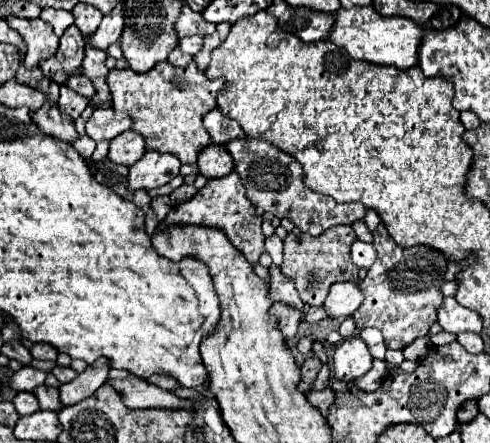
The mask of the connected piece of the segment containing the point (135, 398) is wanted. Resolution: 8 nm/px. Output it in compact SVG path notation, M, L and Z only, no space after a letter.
M128 376L120 380L108 378L106 384L116 388L124 400L126 406L132 408L170 408L170 406L190 406L190 400L182 400L174 396L168 390L162 390L154 384L148 384L146 380L138 376Z

